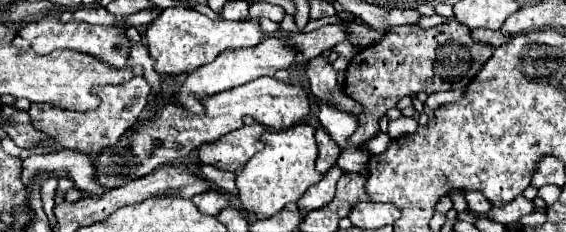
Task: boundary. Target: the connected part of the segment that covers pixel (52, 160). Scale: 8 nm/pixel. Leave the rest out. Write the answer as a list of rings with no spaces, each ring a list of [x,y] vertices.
[[[60,150],[58,154],[44,154],[44,156],[30,156],[24,160],[21,180],[30,186],[30,180],[36,172],[64,172],[74,180],[74,186],[88,196],[102,196],[106,190],[94,182],[94,166],[90,156],[72,150]]]

